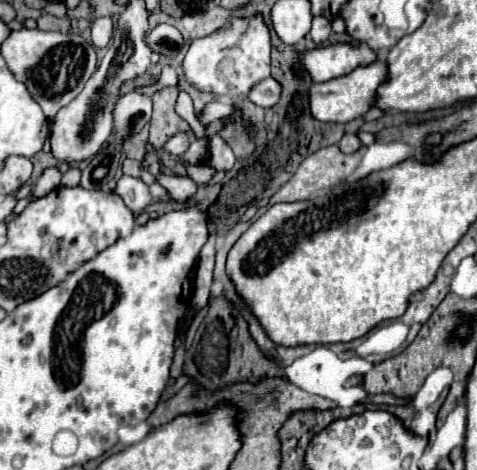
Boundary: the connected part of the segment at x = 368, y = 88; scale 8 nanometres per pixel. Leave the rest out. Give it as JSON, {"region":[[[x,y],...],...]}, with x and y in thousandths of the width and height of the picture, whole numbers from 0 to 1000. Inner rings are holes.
{"region":[[[790,128],[774,140],[753,140],[736,157],[677,174],[677,179],[656,179],[648,187],[648,234],[652,247],[669,260],[736,260],[753,247],[761,247],[778,230],[778,213],[786,204],[790,183],[811,166],[811,145],[807,132]]]}

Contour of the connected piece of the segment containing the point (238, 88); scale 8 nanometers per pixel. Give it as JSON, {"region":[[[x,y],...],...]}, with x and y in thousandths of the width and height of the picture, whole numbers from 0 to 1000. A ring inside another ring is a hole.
{"region":[[[535,34],[535,38],[518,38],[518,43],[505,43],[505,38],[484,38],[480,43],[480,60],[476,64],[463,64],[463,68],[451,68],[442,77],[430,77],[430,81],[413,81],[400,89],[396,106],[392,106],[392,119],[379,136],[379,149],[392,166],[392,174],[400,183],[409,183],[413,191],[421,196],[442,196],[451,204],[518,204],[522,191],[543,179],[547,170],[564,166],[568,162],[568,89],[564,89],[564,60],[556,55],[551,38],[547,34]]]}

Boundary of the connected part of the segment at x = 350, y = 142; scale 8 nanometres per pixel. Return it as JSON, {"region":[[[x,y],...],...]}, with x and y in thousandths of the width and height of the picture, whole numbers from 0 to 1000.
{"region":[[[723,285],[715,294],[715,302],[711,302],[711,315],[723,328],[740,328],[740,323],[748,323],[757,315],[757,298],[748,294],[748,285]]]}

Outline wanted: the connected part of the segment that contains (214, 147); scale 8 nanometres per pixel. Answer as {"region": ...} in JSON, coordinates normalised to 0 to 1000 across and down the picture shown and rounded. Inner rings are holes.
{"region":[[[447,289],[442,302],[438,302],[438,315],[442,315],[442,336],[438,336],[438,349],[451,357],[451,362],[484,362],[488,357],[495,336],[484,315],[468,302],[463,289]]]}

